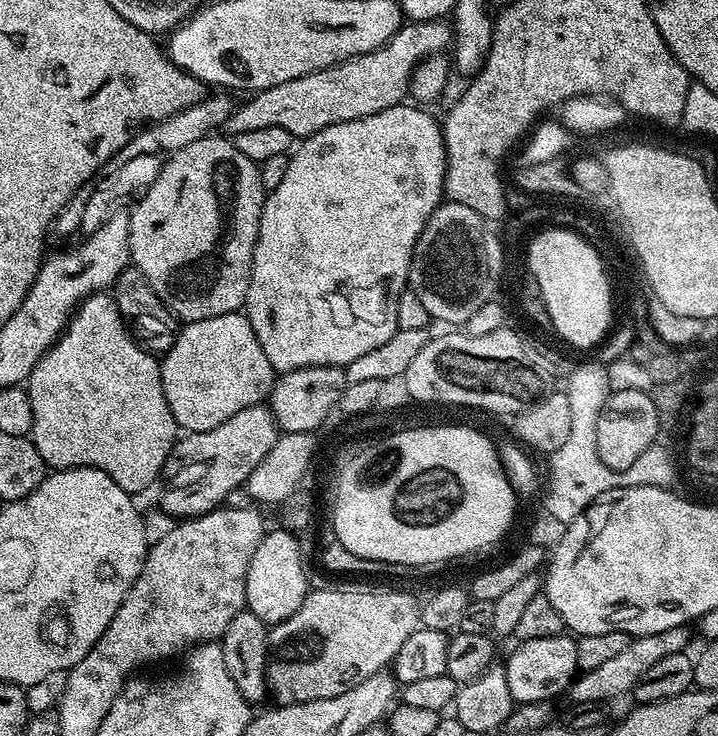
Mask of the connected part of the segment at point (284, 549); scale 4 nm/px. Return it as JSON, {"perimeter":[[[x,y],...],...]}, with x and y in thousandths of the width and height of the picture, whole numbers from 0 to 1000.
{"perimeter":[[[394,720],[369,721],[365,736],[359,736],[359,747],[348,758],[348,774],[343,774],[344,830],[352,832],[369,851],[387,845],[398,845],[415,823],[429,811],[429,777],[423,773],[423,755],[418,751],[418,739],[411,727]]]}

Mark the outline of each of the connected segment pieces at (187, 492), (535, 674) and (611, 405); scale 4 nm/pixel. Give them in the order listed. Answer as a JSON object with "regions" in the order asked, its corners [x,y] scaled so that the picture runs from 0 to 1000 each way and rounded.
{"regions":[[[[366,548],[334,557],[325,567],[316,568],[306,579],[286,588],[267,588],[252,591],[240,609],[240,618],[228,629],[226,643],[228,670],[223,674],[223,685],[235,696],[240,704],[266,704],[295,696],[313,683],[312,679],[327,663],[338,664],[344,659],[348,644],[354,644],[354,633],[376,617],[376,611],[384,605],[387,583],[384,571],[379,565],[377,553]]],[[[781,861],[772,867],[726,870],[702,902],[705,928],[719,957],[756,957],[792,939],[805,917],[805,883],[798,865]]],[[[894,529],[854,531],[838,552],[830,580],[830,610],[833,622],[838,622],[838,628],[844,628],[850,639],[861,639],[865,644],[873,643],[883,628],[915,602],[914,591],[919,587],[922,572],[915,545],[908,545],[905,538]]]]}

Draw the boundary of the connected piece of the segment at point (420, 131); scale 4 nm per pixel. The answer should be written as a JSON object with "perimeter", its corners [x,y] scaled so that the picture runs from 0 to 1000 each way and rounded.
{"perimeter":[[[574,139],[561,141],[550,141],[543,144],[543,149],[532,149],[526,155],[515,155],[510,160],[493,160],[487,166],[471,166],[465,171],[454,171],[454,177],[443,177],[437,183],[428,186],[422,192],[423,196],[411,202],[405,208],[401,224],[398,226],[398,242],[393,242],[393,249],[372,262],[368,269],[368,284],[362,292],[362,306],[359,307],[359,323],[354,334],[354,356],[351,357],[351,376],[348,378],[348,389],[345,390],[345,404],[340,408],[340,418],[347,432],[350,443],[354,446],[354,454],[358,455],[359,465],[364,466],[366,476],[370,478],[372,486],[376,489],[376,497],[383,500],[386,507],[408,505],[416,500],[430,500],[432,497],[465,497],[472,500],[478,496],[493,492],[493,486],[510,481],[515,476],[521,476],[525,470],[532,470],[532,465],[538,465],[538,459],[543,459],[552,452],[552,433],[554,432],[554,405],[568,391],[568,368],[571,367],[571,356],[574,355],[574,341],[582,329],[582,323],[588,318],[588,313],[593,307],[593,302],[604,291],[604,285],[613,281],[620,270],[618,264],[618,238],[621,236],[621,198],[618,197],[618,177],[611,162],[606,163],[600,158],[600,151],[592,149],[589,145],[581,144]]]}

